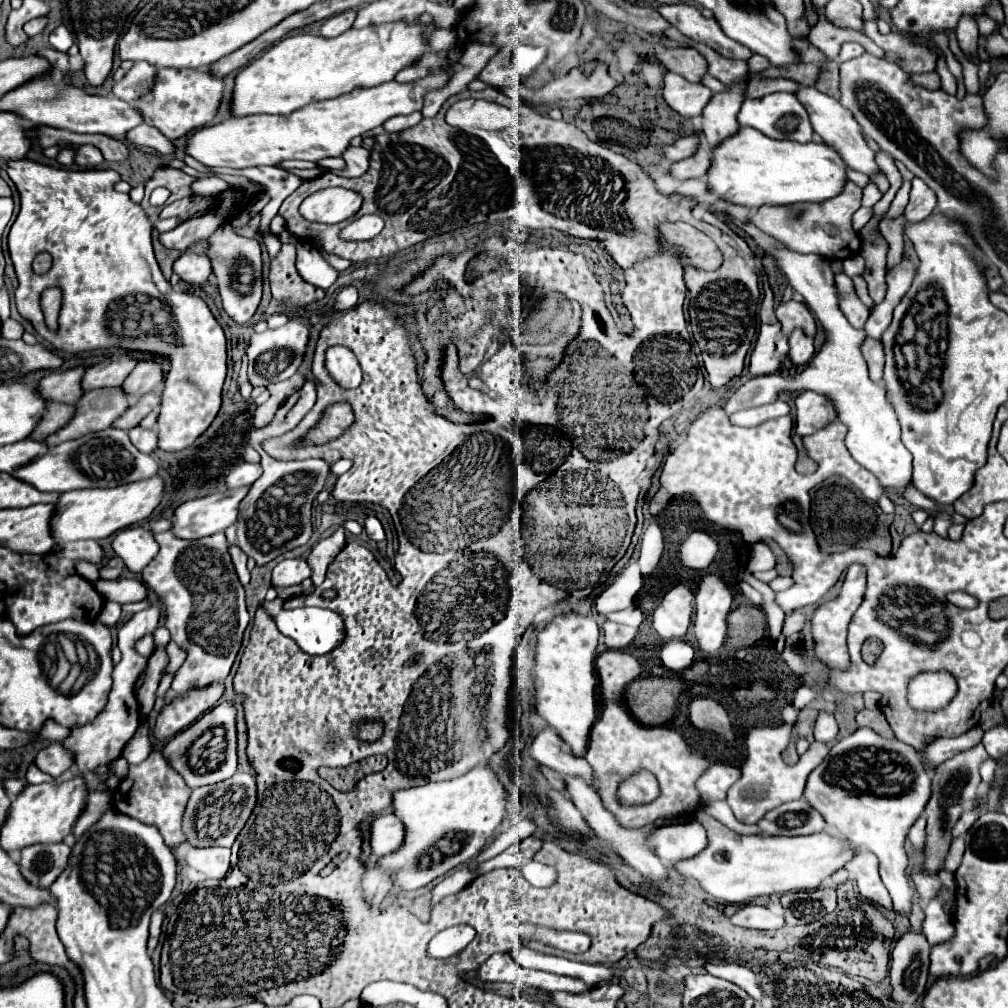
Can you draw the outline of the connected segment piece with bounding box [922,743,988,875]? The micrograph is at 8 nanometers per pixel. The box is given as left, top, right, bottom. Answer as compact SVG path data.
M978 743L978 747L970 747L970 751L960 751L958 755L954 755L954 759L948 759L946 763L940 763L936 767L934 779L932 779L932 795L926 807L928 825L926 825L926 847L922 851L924 873L936 875L944 867L944 859L952 843L952 827L960 819L960 815L974 805L974 799L978 795L978 785L980 785L978 769L986 759L988 759L988 753L982 747L982 743Z

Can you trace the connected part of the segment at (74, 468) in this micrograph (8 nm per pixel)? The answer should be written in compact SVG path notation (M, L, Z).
M102 429L98 433L84 435L74 441L64 441L46 455L30 461L14 471L16 479L30 483L38 491L72 491L72 489L92 489L92 487L118 487L142 479L150 479L158 473L158 465L150 455L140 453L122 429Z

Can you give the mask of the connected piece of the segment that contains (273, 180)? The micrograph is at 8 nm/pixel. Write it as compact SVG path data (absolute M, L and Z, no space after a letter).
M252 167L241 170L230 168L210 168L217 175L226 175L226 173L236 173L236 175L244 175L256 183L260 183L264 187L264 193L270 195L270 203L262 209L262 221L260 227L268 227L270 219L278 213L278 207L282 205L282 201L298 187L304 183L302 177L284 171L280 167Z

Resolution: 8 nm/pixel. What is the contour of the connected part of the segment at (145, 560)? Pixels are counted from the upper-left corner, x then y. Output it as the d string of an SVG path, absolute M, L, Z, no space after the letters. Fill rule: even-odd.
M138 525L118 531L112 541L112 549L120 555L130 573L142 573L142 569L156 557L158 543L146 525Z

